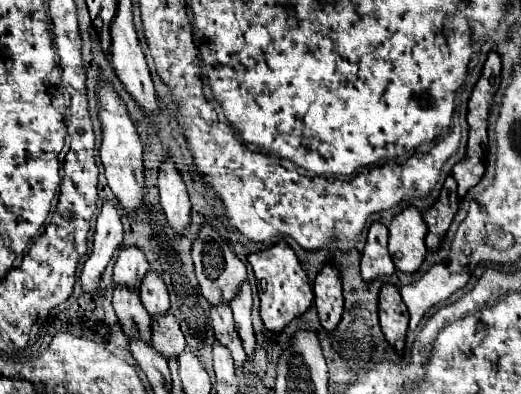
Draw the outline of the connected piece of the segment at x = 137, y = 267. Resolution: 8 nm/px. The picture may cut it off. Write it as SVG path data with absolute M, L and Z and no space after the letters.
M136 245L124 247L118 253L118 261L114 265L114 281L120 285L138 289L142 277L148 273L148 269L150 269L148 259L142 249L138 249Z

